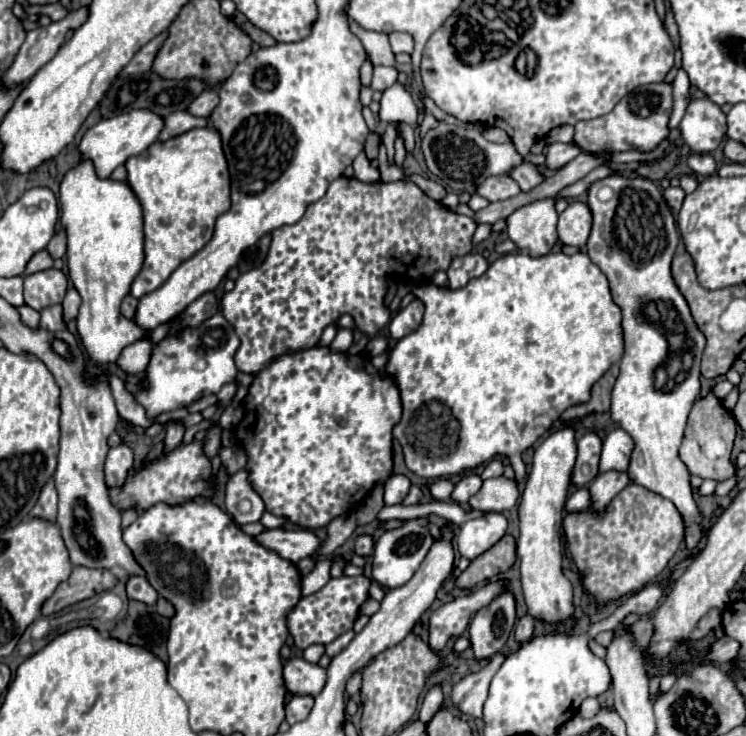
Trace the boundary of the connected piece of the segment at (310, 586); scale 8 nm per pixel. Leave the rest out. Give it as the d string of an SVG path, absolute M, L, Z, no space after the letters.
M324 559L324 561L318 561L316 567L308 575L304 575L304 581L302 581L302 595L304 597L320 591L330 581L330 567L332 567L332 561Z

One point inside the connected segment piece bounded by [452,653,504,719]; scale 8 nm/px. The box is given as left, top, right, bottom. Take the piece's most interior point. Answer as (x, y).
(469, 695)

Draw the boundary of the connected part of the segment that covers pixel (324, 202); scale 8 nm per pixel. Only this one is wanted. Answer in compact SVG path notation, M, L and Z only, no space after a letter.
M354 177L332 181L326 195L312 203L298 223L272 231L272 243L264 263L242 273L236 287L222 297L222 315L234 325L240 337L240 349L236 353L238 369L254 375L286 353L314 347L324 327L334 324L344 313L354 317L358 331L370 339L376 337L392 317L382 303L389 277L406 277L417 283L430 281L434 271L446 271L454 257L470 253L474 229L476 225L470 217L450 213L440 201L420 191L416 183L394 181L368 185Z

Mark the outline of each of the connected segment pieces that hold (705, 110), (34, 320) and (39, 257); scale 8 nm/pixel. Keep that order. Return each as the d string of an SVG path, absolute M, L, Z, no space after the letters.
M708 97L692 99L680 123L684 143L694 153L714 151L726 135L726 115Z
M24 305L22 309L18 309L18 313L20 313L20 317L22 317L22 323L30 325L32 329L38 329L38 317L40 317L38 311L34 311L34 309L30 309L28 305Z
M38 251L38 253L30 259L30 263L26 265L26 275L38 273L38 271L44 271L44 269L50 269L52 263L54 263L54 259L50 257L48 251Z

